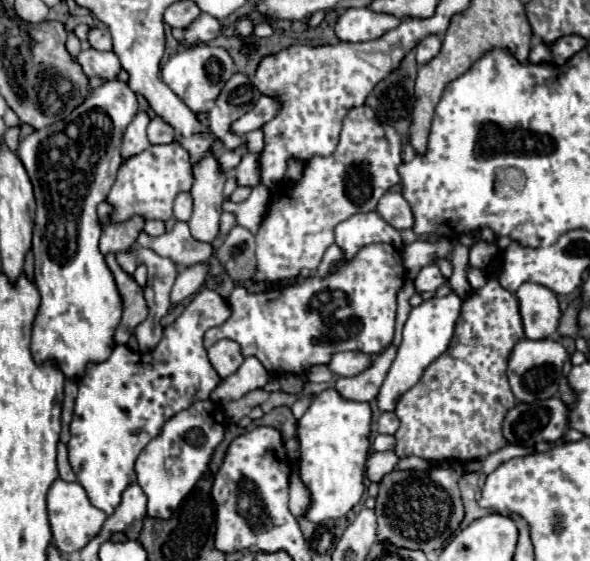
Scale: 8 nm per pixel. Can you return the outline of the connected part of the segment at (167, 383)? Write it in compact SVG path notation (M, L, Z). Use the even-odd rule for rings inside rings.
M201 289L185 307L185 311L163 329L163 337L153 351L139 353L131 351L127 345L117 345L107 361L101 361L99 365L87 365L87 373L79 381L79 395L75 399L71 439L67 443L67 451L77 481L85 487L91 503L99 509L105 509L107 515L115 511L127 485L135 483L135 461L145 449L145 445L161 433L163 425L175 413L187 409L199 399L209 399L211 391L219 385L221 377L215 373L213 365L207 359L207 351L203 347L203 333L211 327L223 325L229 315L231 309L219 293L211 289Z

